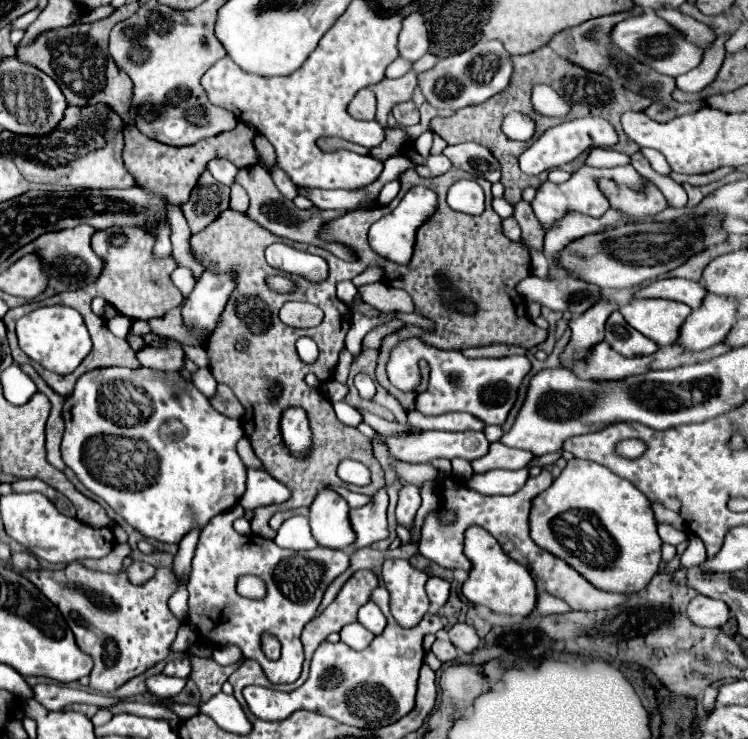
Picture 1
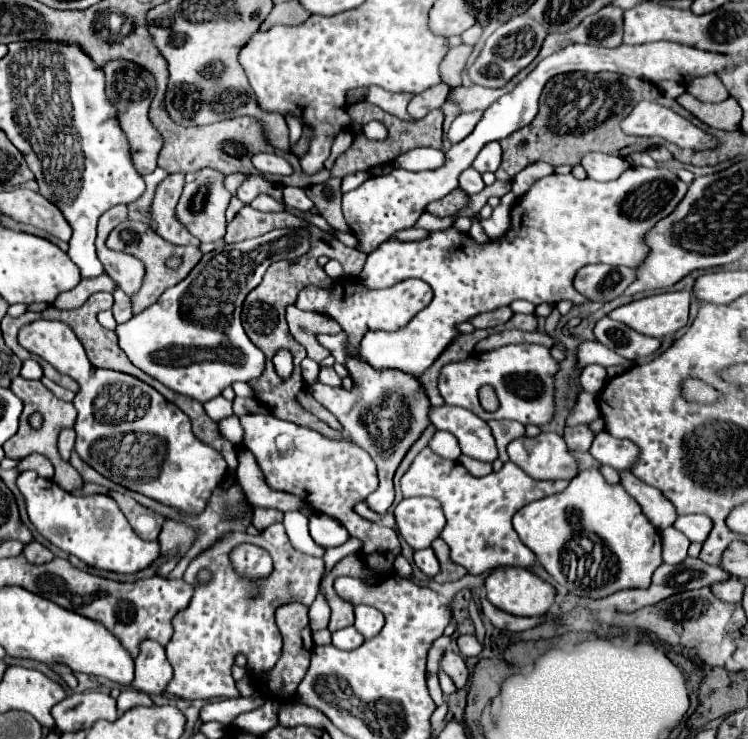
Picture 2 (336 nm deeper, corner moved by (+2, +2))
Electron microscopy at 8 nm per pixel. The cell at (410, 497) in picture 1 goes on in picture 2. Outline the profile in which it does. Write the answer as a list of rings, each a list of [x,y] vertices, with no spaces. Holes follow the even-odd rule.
[[[430,497],[402,499],[394,509],[398,533],[414,549],[426,549],[444,529],[444,513],[438,501]]]

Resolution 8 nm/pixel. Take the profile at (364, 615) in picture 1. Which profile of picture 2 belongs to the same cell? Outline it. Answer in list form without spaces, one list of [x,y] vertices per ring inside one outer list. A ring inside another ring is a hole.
[[[356,605],[354,613],[356,613],[354,627],[364,635],[364,639],[372,639],[384,627],[384,615],[370,605]]]

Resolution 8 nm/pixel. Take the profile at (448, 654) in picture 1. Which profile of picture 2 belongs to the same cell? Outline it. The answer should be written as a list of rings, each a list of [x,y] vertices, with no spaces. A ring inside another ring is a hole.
[[[446,649],[446,653],[440,659],[440,669],[452,677],[456,687],[464,687],[464,683],[468,681],[468,669],[464,657],[454,649]]]

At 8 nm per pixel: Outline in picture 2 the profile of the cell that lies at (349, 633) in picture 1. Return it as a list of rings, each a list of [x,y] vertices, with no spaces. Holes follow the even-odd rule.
[[[346,627],[346,629],[340,629],[336,633],[332,633],[332,645],[338,647],[338,649],[356,649],[364,643],[364,637],[356,631],[356,627]]]

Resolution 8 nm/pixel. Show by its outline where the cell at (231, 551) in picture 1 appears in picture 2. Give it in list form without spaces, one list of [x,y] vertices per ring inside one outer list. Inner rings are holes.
[[[274,523],[260,535],[234,531],[224,533],[212,547],[198,553],[190,561],[184,573],[184,581],[192,583],[200,569],[210,569],[214,577],[208,585],[194,587],[190,605],[178,611],[172,619],[174,635],[166,645],[166,655],[170,665],[174,667],[174,677],[166,691],[182,699],[240,697],[231,674],[234,657],[238,653],[244,653],[248,657],[248,671],[252,675],[258,675],[260,671],[272,669],[276,665],[276,661],[282,657],[282,635],[274,623],[274,609],[290,601],[312,605],[320,587],[320,579],[324,575],[324,561],[294,551],[286,537],[284,525]],[[240,543],[254,543],[270,551],[274,571],[268,579],[244,581],[234,573],[228,561],[228,553]]]

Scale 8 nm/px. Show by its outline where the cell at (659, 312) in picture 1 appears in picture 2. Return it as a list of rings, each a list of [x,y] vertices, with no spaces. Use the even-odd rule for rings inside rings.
[[[670,291],[626,303],[622,307],[616,307],[608,315],[642,335],[662,339],[676,333],[688,323],[688,307],[688,291]]]

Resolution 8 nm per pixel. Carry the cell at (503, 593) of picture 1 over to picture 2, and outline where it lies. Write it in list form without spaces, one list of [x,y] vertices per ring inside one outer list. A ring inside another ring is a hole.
[[[522,567],[492,569],[484,581],[484,587],[486,587],[486,597],[494,607],[512,615],[526,615],[526,617],[540,617],[542,613],[548,613],[556,597],[556,591],[550,583],[542,581],[538,575]]]

